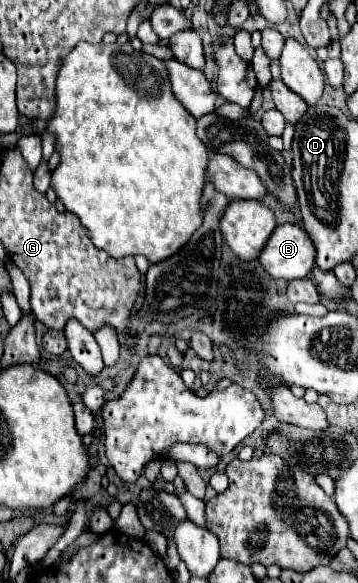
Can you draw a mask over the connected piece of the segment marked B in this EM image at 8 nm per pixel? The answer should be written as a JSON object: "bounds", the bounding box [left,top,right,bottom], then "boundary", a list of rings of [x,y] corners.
{"bounds":[258,224,316,280],"boundary":[[[282,224],[268,238],[258,262],[272,278],[294,280],[304,278],[312,270],[314,256],[316,250],[308,232],[296,224]]]}

